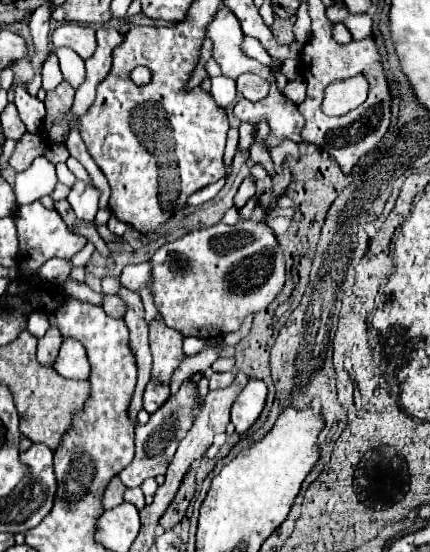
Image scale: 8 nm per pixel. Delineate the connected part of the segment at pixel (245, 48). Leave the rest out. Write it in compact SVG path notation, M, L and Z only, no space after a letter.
M244 36L244 40L242 40L242 52L244 52L246 56L250 56L250 58L262 62L262 64L266 64L266 66L272 64L272 56L268 56L268 52L264 50L264 46L260 44L258 38Z

